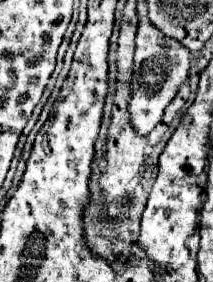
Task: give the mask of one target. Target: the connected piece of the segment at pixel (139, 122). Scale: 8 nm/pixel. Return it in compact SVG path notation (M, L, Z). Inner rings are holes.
M135 48L133 98L129 102L129 114L137 132L149 134L161 122L165 108L171 104L181 84L189 78L189 56L191 52L187 48Z

